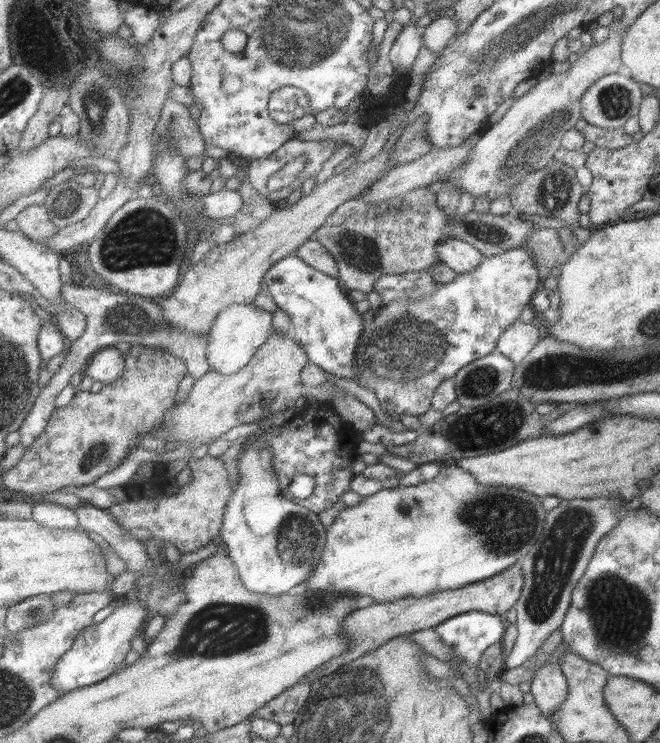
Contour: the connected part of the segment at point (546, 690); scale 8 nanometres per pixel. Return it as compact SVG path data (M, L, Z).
M545 662L531 678L530 693L543 716L549 719L557 704L561 704L567 694L567 681L559 664Z

